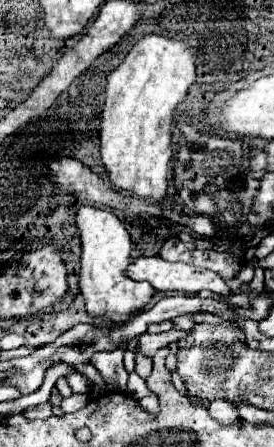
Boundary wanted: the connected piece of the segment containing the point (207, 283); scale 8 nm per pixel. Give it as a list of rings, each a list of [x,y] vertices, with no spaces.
[[[139,257],[127,267],[135,281],[149,281],[157,291],[199,293],[203,289],[229,297],[233,291],[227,281],[209,269],[195,269],[185,263],[169,263],[161,257]]]

